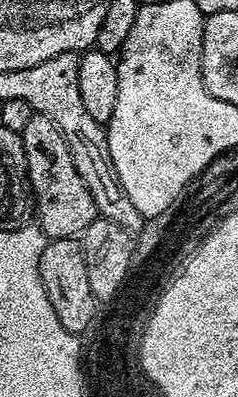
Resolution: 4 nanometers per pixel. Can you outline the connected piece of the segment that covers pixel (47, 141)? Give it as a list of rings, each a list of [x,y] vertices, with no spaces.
[[[33,113],[30,123],[26,123],[22,136],[26,147],[28,178],[36,202],[34,217],[45,238],[79,238],[86,231],[86,227],[90,227],[90,223],[97,219],[96,200],[90,187],[86,187],[82,175],[78,175],[78,167],[74,167],[70,147],[58,123],[54,123],[54,119],[46,115]]]

